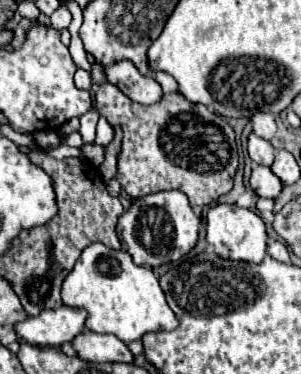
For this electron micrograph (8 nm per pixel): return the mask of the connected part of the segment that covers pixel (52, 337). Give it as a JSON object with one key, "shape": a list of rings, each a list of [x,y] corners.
{"shape":[[[61,306],[57,310],[45,310],[39,316],[29,316],[27,320],[19,322],[17,334],[29,344],[61,346],[83,332],[85,320],[85,310]]]}

